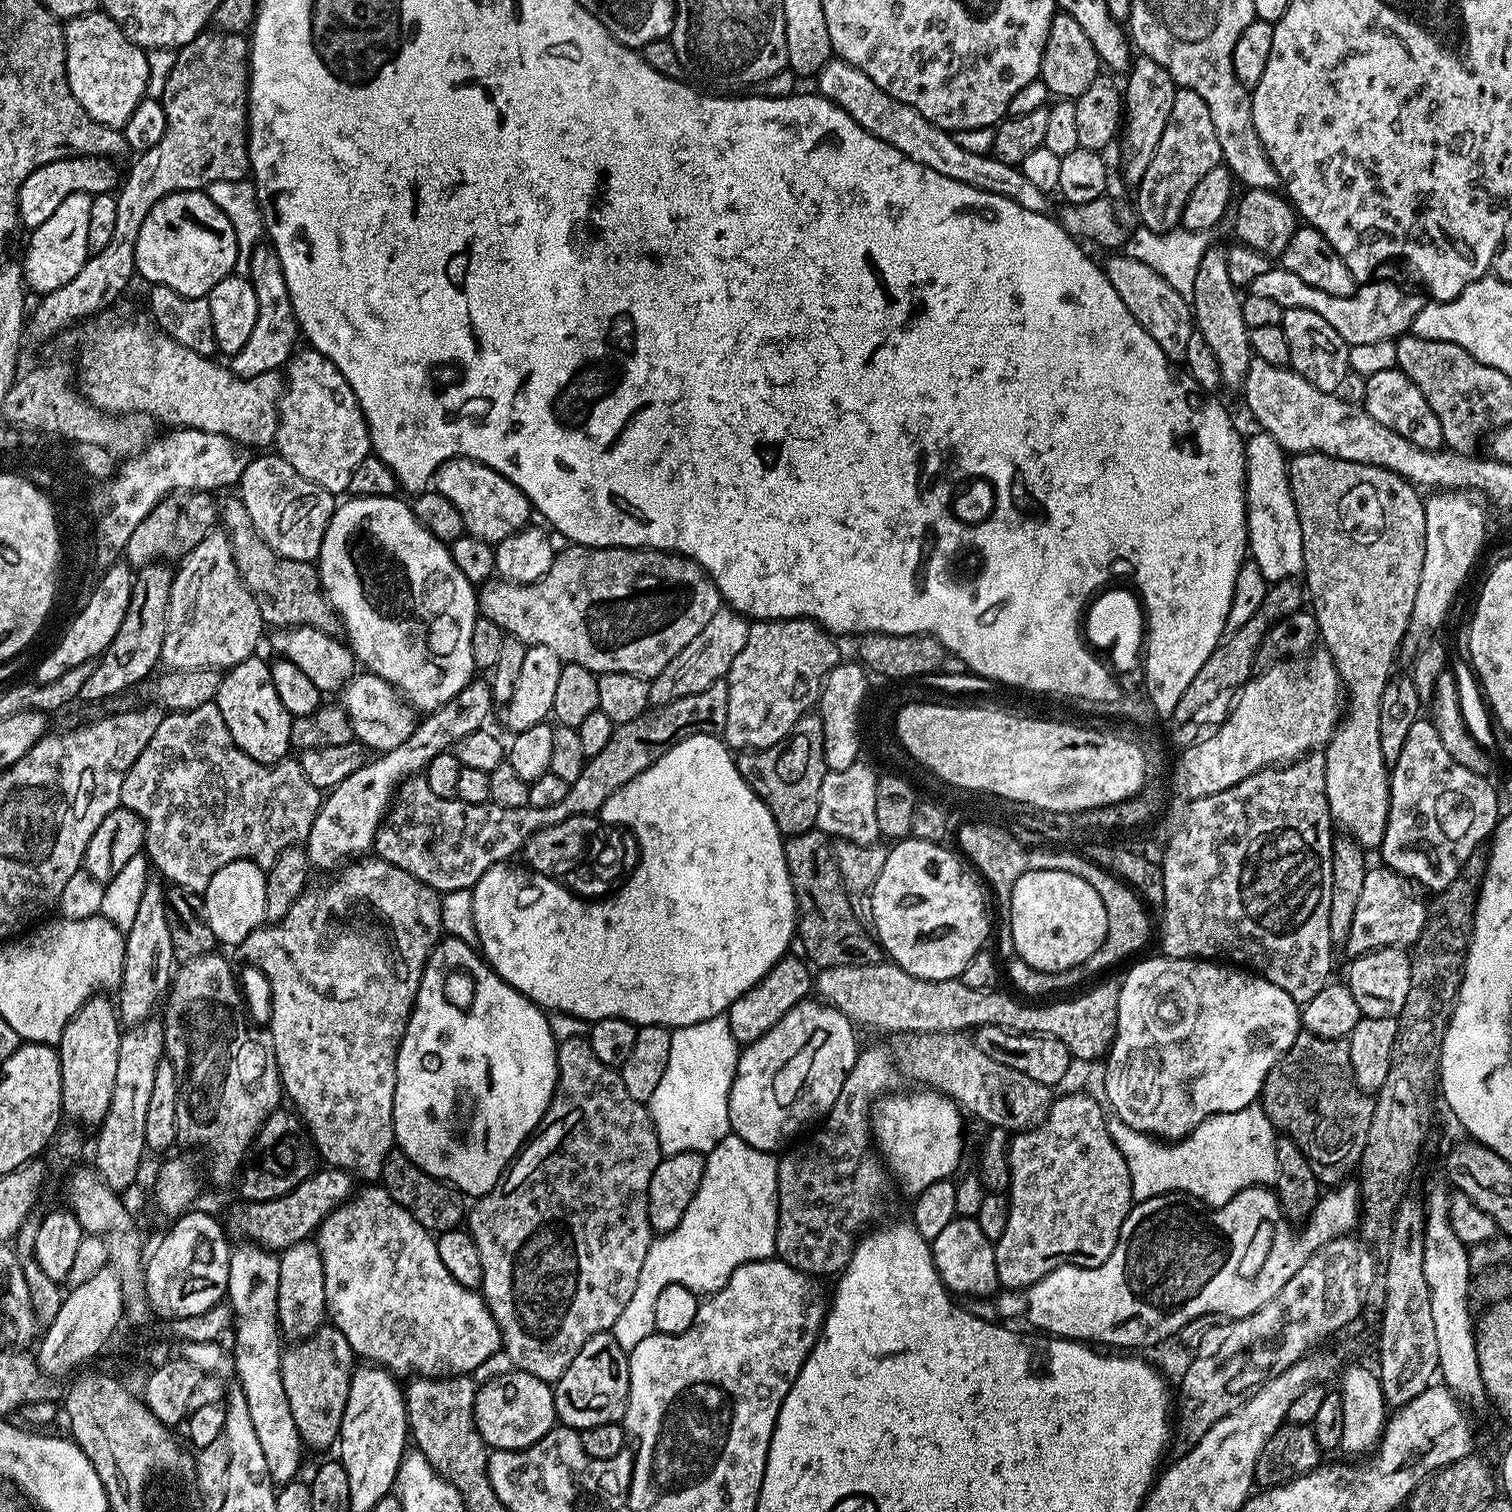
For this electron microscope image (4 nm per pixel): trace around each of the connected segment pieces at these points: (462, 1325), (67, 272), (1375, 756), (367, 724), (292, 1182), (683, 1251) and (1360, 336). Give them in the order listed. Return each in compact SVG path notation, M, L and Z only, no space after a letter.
M364 1186L364 1189L359 1192L360 1189L349 1196L344 1203L339 1204L320 1223L320 1227L314 1236L314 1243L320 1247L322 1254L324 1285L326 1286L324 1307L331 1327L342 1330L342 1334L346 1334L346 1342L350 1342L353 1353L361 1361L387 1368L389 1372L400 1378L408 1378L413 1374L420 1378L439 1378L445 1374L472 1374L475 1368L480 1366L486 1358L501 1351L502 1348L500 1326L496 1319L492 1317L488 1303L485 1302L483 1295L477 1289L462 1286L458 1282L454 1282L454 1278L450 1278L450 1270L446 1270L446 1266L442 1266L442 1258L438 1258L436 1236L426 1231L421 1224L417 1224L415 1218L405 1208L398 1206L398 1202L394 1202L394 1198L390 1198L388 1191L382 1186Z
M87 192L82 194L70 194L70 198L65 198L42 222L42 226L31 229L28 240L28 249L24 252L22 267L24 270L24 282L29 289L32 288L39 294L47 294L66 286L82 270L82 266L88 261L88 233L90 223L90 202L92 196Z
M1297 452L1288 460L1288 481L1292 497L1298 510L1298 522L1302 526L1302 554L1304 555L1303 583L1306 585L1306 596L1310 601L1310 611L1316 617L1319 639L1323 647L1332 655L1336 669L1340 675L1341 685L1346 689L1346 707L1343 709L1340 722L1334 734L1324 748L1324 765L1326 766L1326 798L1333 821L1347 835L1352 836L1366 850L1377 849L1385 838L1388 825L1389 798L1391 796L1390 768L1382 756L1382 745L1378 738L1378 702L1382 702L1382 690L1386 690L1386 682L1394 674L1392 663L1396 660L1396 651L1404 640L1404 631L1409 631L1414 610L1414 598L1418 594L1418 582L1422 578L1422 558L1426 554L1426 514L1424 513L1425 497L1416 485L1385 468L1362 462L1346 462L1337 456L1321 452Z
M367 670L353 676L344 685L342 696L348 699L343 701L342 707L352 723L355 739L373 753L383 754L394 750L394 746L402 746L416 729L418 716L412 705L387 680Z
M281 1106L264 1119L264 1125L256 1132L256 1139L248 1149L247 1157L238 1173L238 1185L240 1184L239 1199L244 1202L258 1200L273 1200L279 1196L287 1196L289 1192L295 1192L299 1184L312 1175L314 1165L314 1148L306 1133L305 1123L295 1111L287 1112L287 1107Z
M730 1134L726 1138L722 1138L722 1142L718 1142L718 1146L714 1146L714 1150L707 1153L704 1162L704 1173L702 1174L702 1182L698 1186L698 1194L694 1194L694 1202L690 1202L690 1206L686 1206L686 1214L682 1214L682 1222L678 1222L678 1226L674 1226L674 1230L657 1235L653 1239L650 1250L646 1250L646 1259L642 1261L642 1270L638 1274L638 1286L634 1286L634 1294L630 1294L630 1302L626 1302L626 1307L622 1309L622 1314L618 1314L618 1322L614 1322L614 1326L610 1329L612 1337L618 1342L618 1346L622 1346L624 1352L632 1352L634 1346L638 1346L638 1342L642 1342L642 1338L653 1335L654 1332L654 1302L658 1299L658 1294L662 1294L662 1290L666 1290L666 1286L671 1284L681 1284L686 1286L692 1292L697 1294L711 1294L717 1292L719 1288L725 1288L728 1284L730 1274L734 1274L734 1270L738 1270L738 1266L748 1264L751 1260L767 1260L776 1251L776 1191L778 1190L778 1174L776 1173L777 1157L770 1152L763 1152L754 1146L750 1146L746 1142L742 1142L742 1138L738 1138L735 1134Z
M1270 266L1266 274L1254 278L1250 285L1251 294L1258 294L1262 298L1270 298L1278 302L1278 306L1285 308L1305 308L1314 310L1314 314L1322 314L1348 345L1362 342L1382 342L1383 340L1396 340L1411 329L1418 310L1426 300L1423 295L1416 292L1407 292L1396 284L1376 284L1377 282L1364 282L1356 289L1353 296L1335 296L1326 294L1323 290L1314 290L1314 286L1306 286L1302 278L1290 274L1283 266Z

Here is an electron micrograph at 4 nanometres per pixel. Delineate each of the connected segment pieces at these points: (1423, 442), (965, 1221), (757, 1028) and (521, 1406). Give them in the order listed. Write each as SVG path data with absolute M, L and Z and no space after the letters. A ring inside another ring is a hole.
M1399 368L1381 370L1379 374L1367 377L1363 384L1362 407L1370 414L1370 418L1374 418L1374 422L1394 430L1394 434L1402 434L1406 442L1422 450L1439 452L1445 447L1442 425L1434 415L1434 410L1430 410L1430 402L1422 398L1422 390L1418 390L1418 386L1414 386L1414 382L1410 382L1410 378L1406 378Z
M957 1216L950 1222L950 1226L945 1226L942 1234L938 1234L938 1238L934 1238L930 1243L936 1272L949 1292L961 1292L964 1296L991 1297L997 1291L996 1249L993 1241L988 1240L986 1234L982 1234L982 1226L978 1226L975 1219Z
M785 954L753 988L746 990L746 994L738 997L728 1008L726 1015L730 1022L730 1034L734 1034L737 1044L747 1046L762 1038L766 1030L778 1026L778 1022L786 1018L786 1010L809 999L814 988L813 969L799 955L792 955Z
M519 1370L490 1378L477 1387L474 1420L478 1434L482 1434L489 1449L528 1448L538 1443L551 1428L557 1427L553 1385L542 1378L534 1378L534 1374Z

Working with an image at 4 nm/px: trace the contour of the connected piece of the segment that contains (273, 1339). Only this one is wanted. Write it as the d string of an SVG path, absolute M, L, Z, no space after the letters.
M244 1242L241 1245L241 1248L231 1249L226 1293L227 1303L231 1305L235 1315L234 1373L240 1379L237 1380L238 1387L246 1394L246 1406L250 1406L250 1422L254 1422L262 1454L266 1454L268 1474L277 1485L281 1485L297 1479L302 1441L298 1426L294 1426L294 1414L290 1414L290 1402L286 1402L286 1386L282 1386L282 1333L280 1320L276 1316L280 1256L255 1242Z

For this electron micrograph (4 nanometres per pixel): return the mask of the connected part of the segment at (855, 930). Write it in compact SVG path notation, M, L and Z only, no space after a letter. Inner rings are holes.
M814 827L808 832L787 837L784 842L784 857L792 893L796 895L796 930L798 944L800 940L804 947L803 955L817 969L881 963L882 949L879 943L867 927L864 929L860 925L860 920L852 909L853 901L844 891L828 833Z

